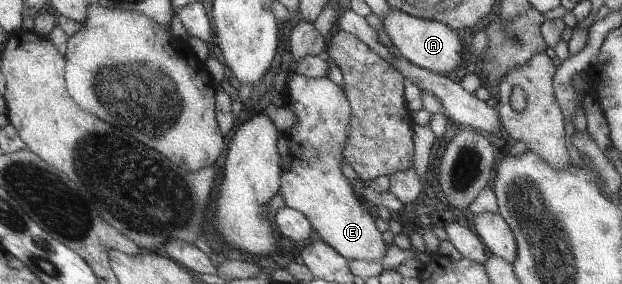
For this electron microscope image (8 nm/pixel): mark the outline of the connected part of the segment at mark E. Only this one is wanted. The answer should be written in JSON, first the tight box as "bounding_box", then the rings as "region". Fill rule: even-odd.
{"bounding_box":[279,72,388,261],"region":[[[291,72],[285,85],[283,100],[284,105],[289,107],[297,118],[289,133],[285,134],[283,146],[287,167],[280,176],[279,192],[283,196],[285,206],[301,212],[309,220],[319,239],[329,244],[347,261],[354,259],[380,261],[388,245],[382,240],[380,232],[374,225],[374,219],[358,202],[350,182],[340,169],[340,164],[345,160],[342,149],[349,136],[350,108],[345,92],[328,77],[315,79]]]}

